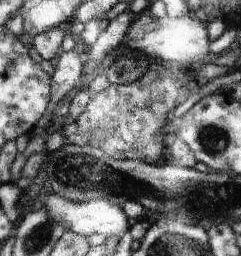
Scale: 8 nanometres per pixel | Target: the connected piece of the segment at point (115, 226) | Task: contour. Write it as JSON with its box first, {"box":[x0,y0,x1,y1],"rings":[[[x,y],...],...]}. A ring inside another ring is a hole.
{"box":[41,194,131,237],"rings":[[[57,194],[46,195],[41,207],[51,219],[61,221],[67,230],[89,236],[121,237],[131,226],[122,206],[110,198],[70,202]]]}

